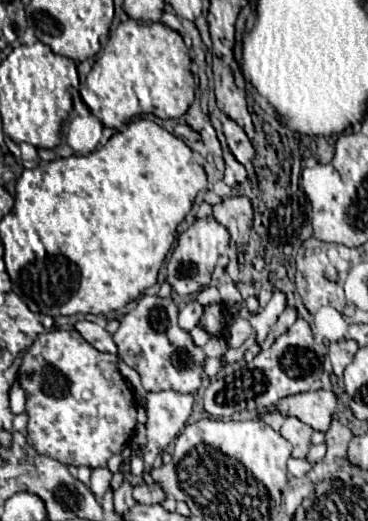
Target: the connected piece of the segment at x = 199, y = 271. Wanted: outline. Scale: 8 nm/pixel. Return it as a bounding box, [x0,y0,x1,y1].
[167,216,231,296]

